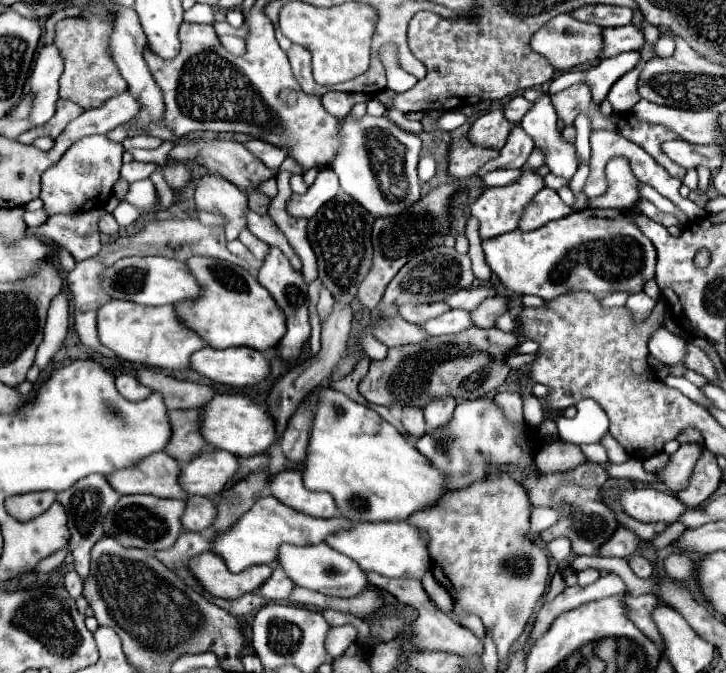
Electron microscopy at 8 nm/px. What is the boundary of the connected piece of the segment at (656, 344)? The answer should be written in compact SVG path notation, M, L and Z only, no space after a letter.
M659 328L649 338L649 354L667 364L681 364L685 358L685 344L667 328Z

